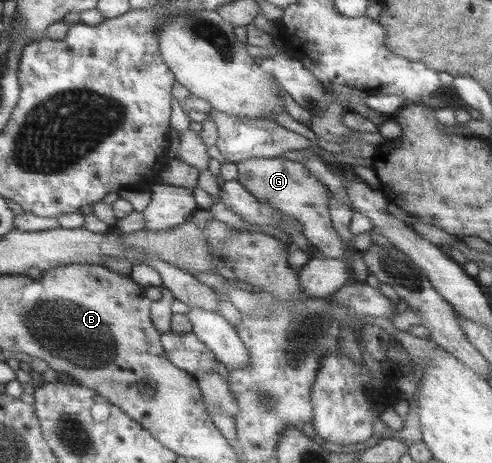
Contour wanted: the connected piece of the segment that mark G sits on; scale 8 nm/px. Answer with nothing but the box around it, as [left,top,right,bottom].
[238,157,371,281]

